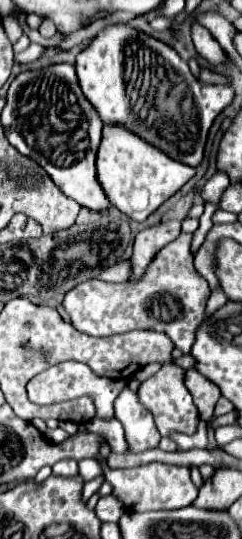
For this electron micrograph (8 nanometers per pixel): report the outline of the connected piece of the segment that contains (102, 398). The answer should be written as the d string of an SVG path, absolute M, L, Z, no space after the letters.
M62 362L58 366L52 366L44 372L40 372L38 376L34 376L28 382L28 396L30 400L34 400L36 404L54 404L54 402L62 402L80 398L80 396L88 396L96 402L96 416L102 420L110 420L114 418L114 400L118 398L118 392L122 392L122 388L126 386L126 382L118 382L118 380L110 380L110 378L100 378L94 376L94 372L86 366L86 364L78 364L78 362Z

